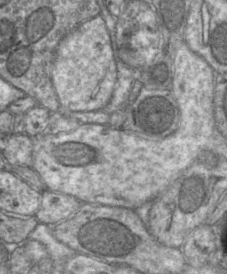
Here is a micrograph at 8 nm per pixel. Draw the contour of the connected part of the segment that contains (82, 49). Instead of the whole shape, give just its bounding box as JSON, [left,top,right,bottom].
[51,17,117,111]

